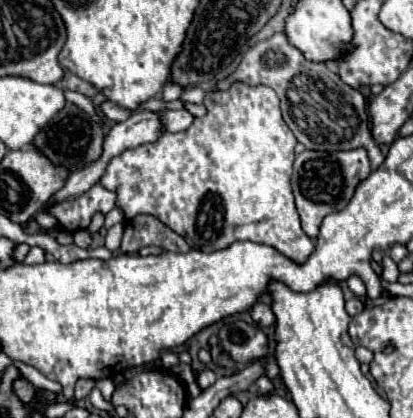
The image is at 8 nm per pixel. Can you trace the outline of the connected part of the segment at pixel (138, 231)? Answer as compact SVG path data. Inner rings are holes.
M137 215L135 219L125 223L121 251L137 253L141 247L147 247L147 245L155 245L165 251L177 251L177 253L187 253L191 249L181 235L165 227L157 217Z

